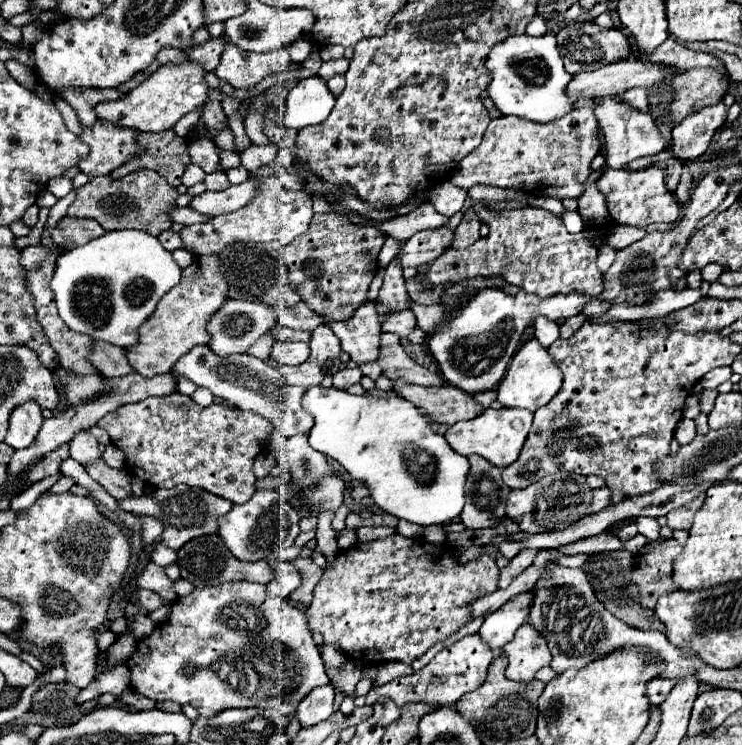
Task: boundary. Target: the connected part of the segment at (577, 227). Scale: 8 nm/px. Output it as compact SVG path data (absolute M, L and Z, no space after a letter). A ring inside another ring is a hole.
M565 211L565 213L563 213L563 223L565 223L565 227L567 227L569 233L579 233L579 231L585 229L585 223L583 223L583 219L579 217L577 211Z

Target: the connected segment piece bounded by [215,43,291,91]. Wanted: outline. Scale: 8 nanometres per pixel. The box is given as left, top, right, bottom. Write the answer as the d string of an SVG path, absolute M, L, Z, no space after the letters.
M225 43L225 51L221 55L219 67L215 69L215 75L231 83L235 89L249 91L267 75L287 69L289 63L291 57L285 47L269 53L249 53L231 43Z

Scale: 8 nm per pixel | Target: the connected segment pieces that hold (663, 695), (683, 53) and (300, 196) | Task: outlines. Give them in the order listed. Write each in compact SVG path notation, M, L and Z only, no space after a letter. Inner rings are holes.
M661 677L651 679L647 683L647 699L649 699L649 703L651 705L661 705L667 699L673 685L675 685L675 681L669 681L669 679L661 679Z
M671 37L663 43L663 47L659 47L659 51L655 51L655 55L651 55L651 59L655 59L655 63L669 65L677 71L689 71L695 67L711 67L711 69L723 71L723 67L725 67L725 63L721 59L717 59L715 55L697 53L693 49L687 49L685 45L677 43Z
M251 175L251 179L259 181L257 195L251 199L251 203L247 203L245 207L241 207L233 213L211 217L207 223L183 227L183 231L179 235L181 235L181 241L187 251L191 251L193 255L219 253L233 243L279 241L281 245L289 245L299 235L307 233L309 221L313 217L313 207L311 207L311 195L305 189L291 191L291 189L283 187L275 175L267 175L267 177Z

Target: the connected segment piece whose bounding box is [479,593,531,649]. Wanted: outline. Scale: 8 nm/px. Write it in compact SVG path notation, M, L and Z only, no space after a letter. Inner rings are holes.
M531 593L515 595L515 599L509 599L501 609L487 615L479 637L483 643L487 643L491 649L501 649L507 641L513 639L515 631L527 621L527 611L531 605Z

